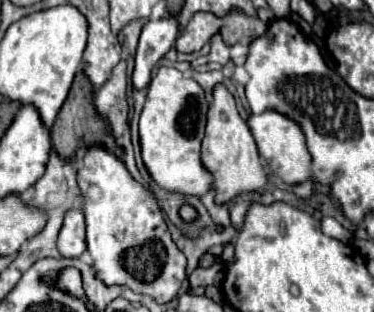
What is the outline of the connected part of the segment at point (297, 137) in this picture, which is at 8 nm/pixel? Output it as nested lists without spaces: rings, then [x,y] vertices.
[[[264,111],[260,115],[252,115],[248,121],[252,135],[256,139],[260,155],[266,159],[268,167],[274,175],[278,175],[284,183],[302,183],[312,177],[312,159],[306,147],[306,137],[302,135],[302,127],[294,123],[292,119],[286,119],[286,115],[278,115],[278,111]]]

